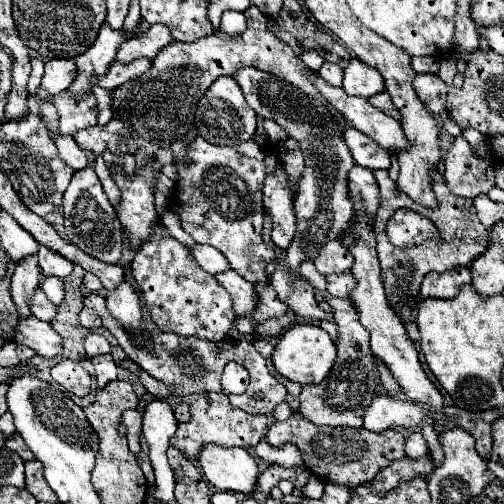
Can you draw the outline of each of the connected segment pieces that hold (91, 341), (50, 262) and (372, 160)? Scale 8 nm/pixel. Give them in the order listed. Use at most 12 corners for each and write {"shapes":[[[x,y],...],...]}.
{"shapes":[[[89,332],[85,336],[85,352],[89,358],[109,354],[105,336]],[[39,248],[43,276],[67,278],[73,264],[49,248]],[[355,128],[343,130],[353,160],[369,170],[389,168],[389,152]]]}

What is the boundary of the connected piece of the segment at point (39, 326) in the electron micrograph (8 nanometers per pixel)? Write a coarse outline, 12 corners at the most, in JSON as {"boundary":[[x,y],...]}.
{"boundary":[[35,316],[19,322],[13,340],[43,358],[63,354],[63,338]]}

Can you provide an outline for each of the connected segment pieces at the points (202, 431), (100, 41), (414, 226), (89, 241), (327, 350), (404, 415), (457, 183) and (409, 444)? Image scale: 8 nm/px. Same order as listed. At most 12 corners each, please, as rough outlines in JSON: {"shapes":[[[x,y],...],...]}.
{"shapes":[[[203,392],[171,446],[191,464],[207,444],[253,448],[267,416],[233,408],[225,394]],[[107,22],[95,44],[75,58],[67,94],[85,96],[113,64],[127,34]],[[401,208],[387,222],[397,248],[441,238],[427,216]],[[93,166],[63,196],[65,232],[89,256],[119,262],[123,230]],[[295,324],[273,352],[275,370],[319,384],[337,360],[317,324]],[[373,396],[363,428],[413,428],[425,418],[419,404]],[[463,136],[443,160],[445,184],[475,198],[495,186],[495,162],[473,156]],[[419,432],[405,442],[409,458],[429,456],[429,444]]]}

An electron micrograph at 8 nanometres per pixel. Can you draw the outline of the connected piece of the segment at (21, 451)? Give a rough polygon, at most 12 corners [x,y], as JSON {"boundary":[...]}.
{"boundary":[[19,434],[5,442],[5,448],[17,452],[23,460],[33,460],[33,454],[25,454],[27,446]]}

